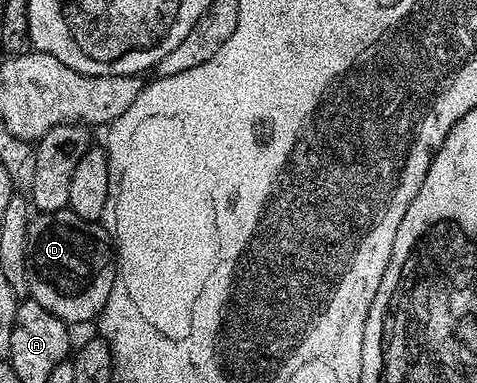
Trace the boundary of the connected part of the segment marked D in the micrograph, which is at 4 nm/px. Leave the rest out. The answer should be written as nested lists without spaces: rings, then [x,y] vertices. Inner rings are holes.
[[[67,209],[37,214],[28,224],[26,273],[28,295],[38,305],[42,305],[42,309],[54,313],[54,317],[69,325],[88,323],[91,319],[93,322],[106,305],[116,280],[116,260],[110,236],[100,223],[88,223]]]

